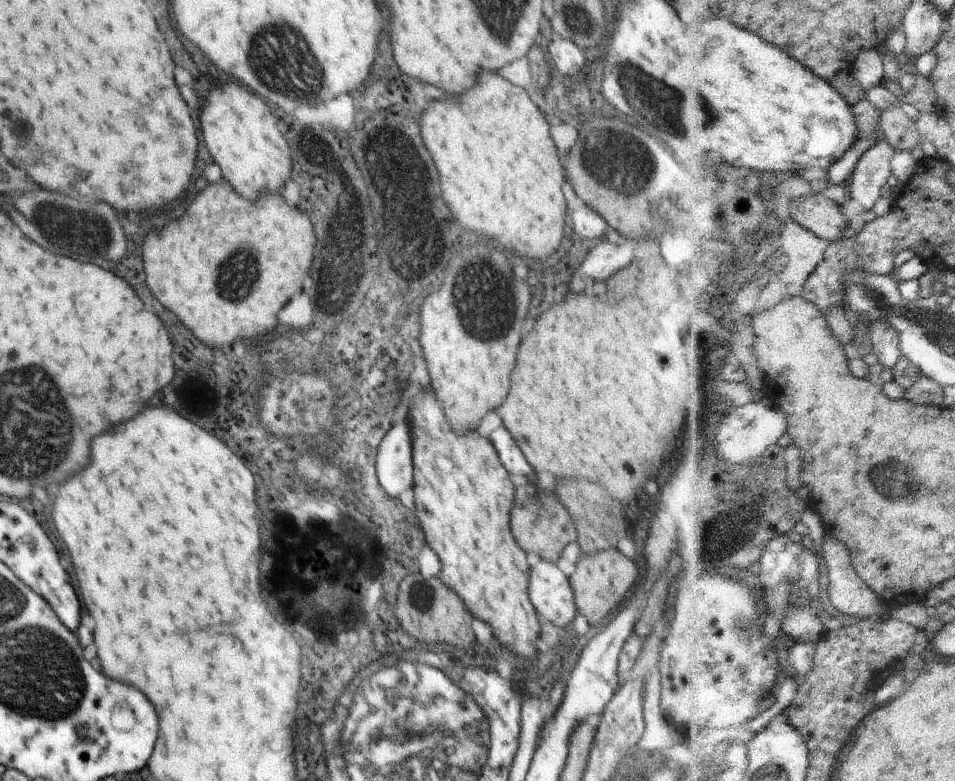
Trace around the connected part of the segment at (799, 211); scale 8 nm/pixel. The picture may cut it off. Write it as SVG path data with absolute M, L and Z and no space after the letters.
M813 193L810 196L792 199L790 204L790 218L802 224L808 230L813 231L818 237L836 242L844 238L842 234L848 228L850 217L842 209L838 202L834 202L830 198L821 193Z

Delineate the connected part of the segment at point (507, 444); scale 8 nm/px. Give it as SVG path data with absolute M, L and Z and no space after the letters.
M503 425L496 428L490 435L492 446L496 449L500 462L502 466L506 468L510 476L522 476L530 474L530 466L524 458L524 454L520 452L518 444L516 444L515 438L512 436L511 432Z

